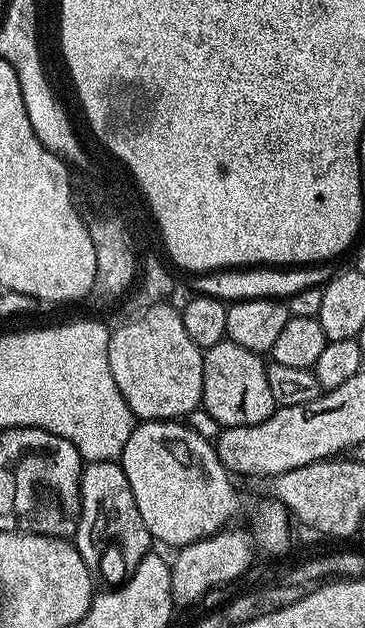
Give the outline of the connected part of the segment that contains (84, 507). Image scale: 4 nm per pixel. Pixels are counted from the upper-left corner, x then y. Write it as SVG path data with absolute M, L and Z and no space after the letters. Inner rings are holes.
M119 461L90 462L80 472L80 517L76 523L74 545L80 555L88 560L92 553L95 555L101 549L100 538L115 540L130 568L136 566L154 546L152 534L146 524L142 524L138 504L134 504L130 480L126 480L126 472L120 467Z

